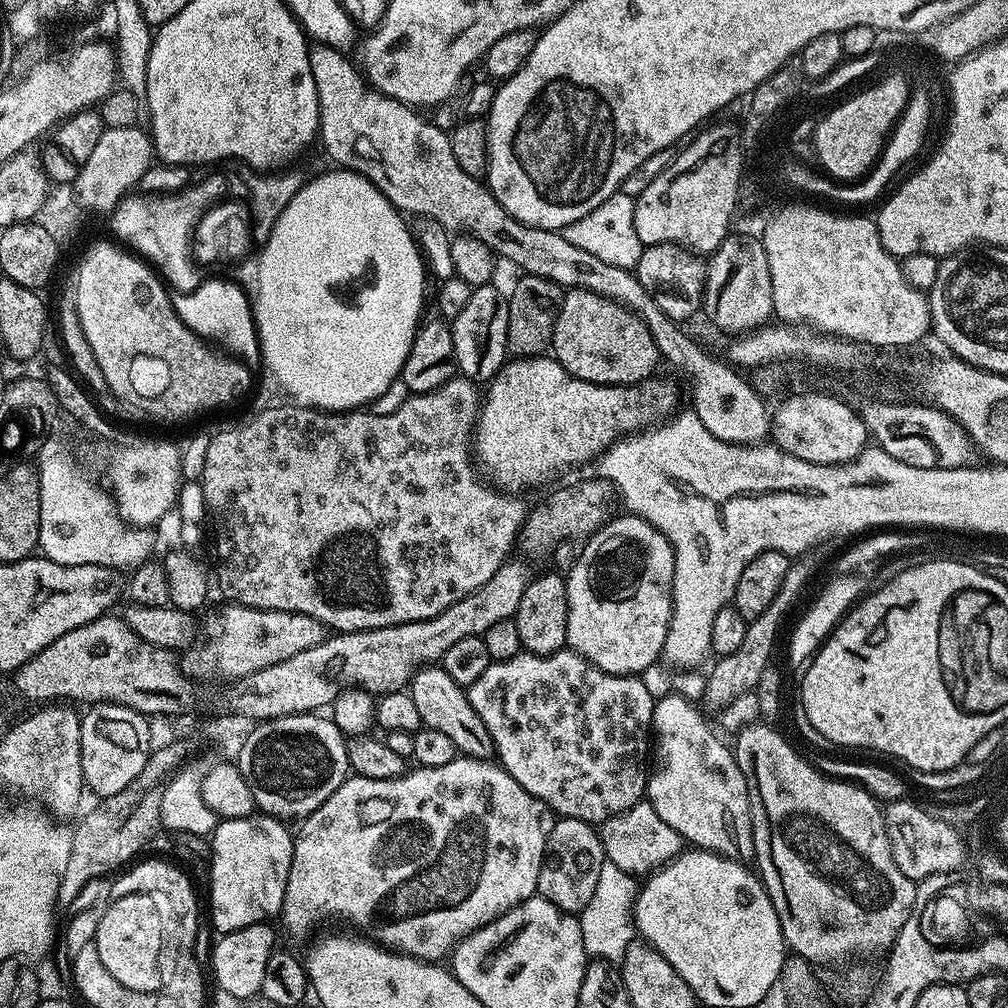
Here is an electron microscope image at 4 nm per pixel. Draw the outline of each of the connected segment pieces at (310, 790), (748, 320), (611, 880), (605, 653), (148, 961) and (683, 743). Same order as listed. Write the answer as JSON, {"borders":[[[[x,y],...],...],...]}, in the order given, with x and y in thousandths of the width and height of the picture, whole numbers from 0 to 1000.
{"borders":[[[[321,708],[281,710],[255,717],[240,739],[236,761],[248,780],[251,799],[261,809],[286,815],[315,804],[347,769],[343,731]]],[[[729,232],[719,234],[700,262],[697,313],[702,313],[707,323],[718,329],[741,331],[759,324],[767,316],[767,300],[764,264],[757,237]]],[[[602,853],[596,866],[593,867],[592,878],[589,879],[588,890],[573,907],[575,922],[578,927],[578,938],[584,949],[604,952],[612,955],[619,950],[620,942],[630,932],[629,904],[631,888],[635,879],[630,870]]],[[[612,511],[593,528],[582,533],[571,561],[562,567],[563,581],[563,642],[598,667],[610,671],[630,671],[656,654],[667,612],[669,546],[663,535],[636,512]]],[[[130,885],[127,889],[117,889],[110,895],[112,897],[103,901],[101,911],[97,915],[93,934],[97,950],[101,950],[101,958],[105,958],[105,962],[109,962],[109,967],[116,974],[121,974],[125,982],[154,986],[163,973],[158,950],[160,898],[154,888],[142,885]]],[[[660,688],[647,699],[647,726],[649,727],[649,765],[643,771],[642,797],[653,804],[653,812],[661,819],[669,819],[684,838],[691,842],[719,849],[721,853],[742,855],[747,852],[746,814],[748,804],[742,795],[742,773],[732,760],[727,743],[722,742],[702,723],[702,718],[691,699],[679,690]]]]}

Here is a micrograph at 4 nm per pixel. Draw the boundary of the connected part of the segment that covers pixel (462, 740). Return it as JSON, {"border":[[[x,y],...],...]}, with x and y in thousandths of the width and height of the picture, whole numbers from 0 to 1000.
{"border":[[[422,661],[409,672],[407,688],[412,697],[412,702],[418,712],[420,721],[434,722],[438,728],[444,729],[457,751],[465,754],[487,755],[490,750],[488,733],[482,724],[482,716],[474,712],[470,700],[466,700],[464,688],[454,677],[446,673],[437,661]]]}

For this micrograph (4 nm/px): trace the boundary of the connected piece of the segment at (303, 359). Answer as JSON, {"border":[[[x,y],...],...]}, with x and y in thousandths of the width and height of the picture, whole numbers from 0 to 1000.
{"border":[[[344,169],[329,170],[333,171],[321,171],[318,175],[312,176],[307,183],[306,181],[299,182],[295,191],[292,192],[292,196],[289,196],[287,203],[280,208],[279,214],[272,220],[266,238],[263,239],[262,242],[257,243],[249,252],[242,254],[242,256],[237,259],[236,265],[238,265],[238,267],[235,268],[235,275],[233,274],[233,277],[236,279],[238,285],[241,286],[242,291],[246,293],[246,302],[250,306],[250,314],[254,320],[254,330],[258,336],[258,351],[261,364],[263,366],[266,364],[267,371],[278,380],[279,387],[290,396],[287,398],[293,399],[300,405],[316,405],[319,409],[343,410],[350,407],[357,407],[362,403],[368,402],[370,398],[373,398],[373,396],[383,388],[388,380],[397,376],[397,369],[401,366],[401,360],[403,359],[403,351],[407,351],[407,343],[413,334],[413,326],[416,325],[419,320],[417,309],[421,306],[421,272],[423,274],[423,259],[422,255],[419,253],[418,245],[415,243],[413,235],[410,233],[410,227],[407,225],[406,219],[401,219],[404,217],[399,213],[396,206],[392,206],[390,202],[362,177],[362,175],[356,175],[354,171],[347,171]]]}

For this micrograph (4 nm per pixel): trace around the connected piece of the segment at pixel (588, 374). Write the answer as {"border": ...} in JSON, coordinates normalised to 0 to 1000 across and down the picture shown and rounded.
{"border":[[[582,286],[561,289],[556,311],[550,319],[546,349],[567,373],[572,373],[573,376],[586,381],[635,381],[650,370],[647,368],[651,365],[651,357],[656,356],[649,335],[635,314],[631,313],[626,307],[620,306],[618,302],[602,298],[600,294],[589,292]]]}

